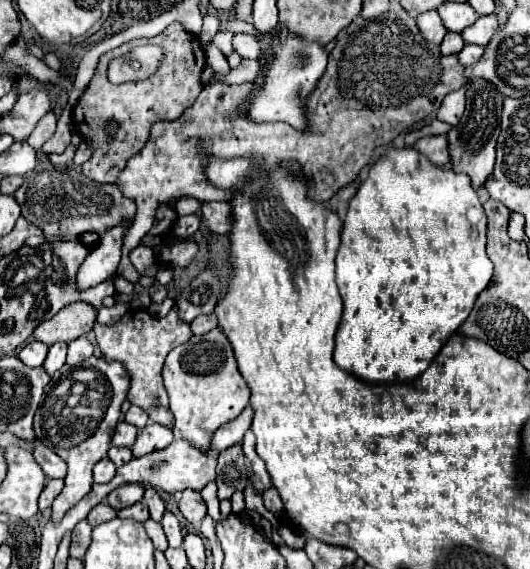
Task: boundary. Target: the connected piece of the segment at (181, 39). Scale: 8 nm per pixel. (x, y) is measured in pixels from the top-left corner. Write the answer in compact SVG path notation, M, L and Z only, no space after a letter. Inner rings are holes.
M172 22L162 34L154 38L141 38L129 41L112 51L103 54L98 62L96 74L90 80L84 96L74 108L74 128L80 136L92 138L94 154L88 162L82 164L82 174L96 180L116 184L118 174L126 166L128 158L138 154L148 140L150 126L156 120L176 120L180 114L194 104L200 94L200 74L206 66L204 48L194 34L186 32L180 22ZM140 44L156 44L164 50L164 60L160 68L147 80L142 82L124 82L110 84L108 64L114 55L127 53Z

